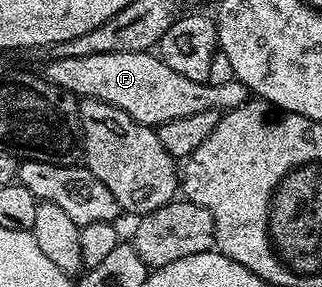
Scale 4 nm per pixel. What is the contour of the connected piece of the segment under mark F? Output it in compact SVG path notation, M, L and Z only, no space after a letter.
M119 52L118 54L86 54L86 58L52 58L42 69L44 79L54 86L83 99L100 99L124 110L134 122L159 126L174 118L190 118L202 110L226 113L250 98L248 87L233 78L223 86L199 84L178 70L170 70L159 55L152 52Z

